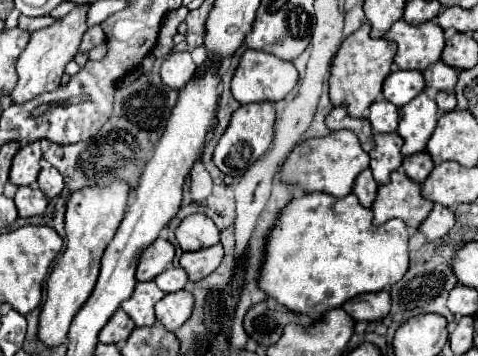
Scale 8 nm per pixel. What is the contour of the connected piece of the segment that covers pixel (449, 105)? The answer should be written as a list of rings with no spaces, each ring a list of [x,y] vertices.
[[[439,91],[439,93],[435,95],[435,101],[437,101],[441,113],[445,113],[445,111],[453,111],[453,109],[457,107],[455,93],[451,93],[451,91]]]

